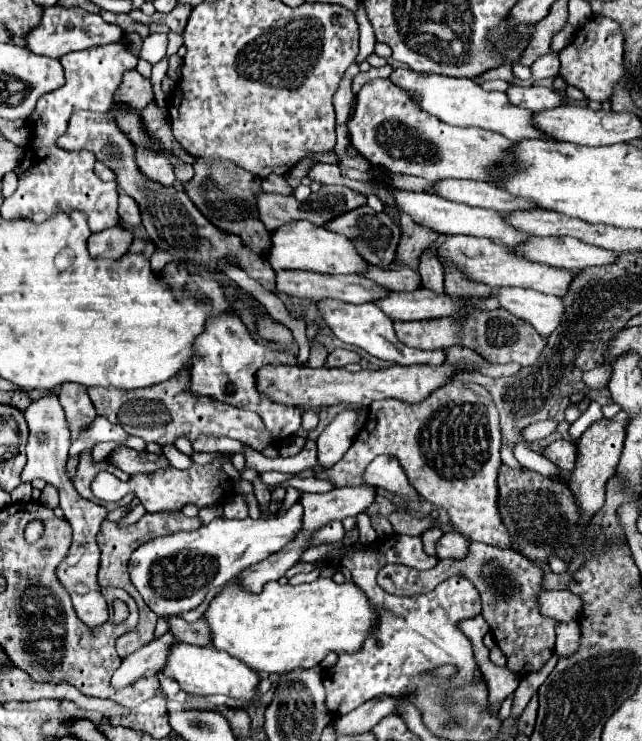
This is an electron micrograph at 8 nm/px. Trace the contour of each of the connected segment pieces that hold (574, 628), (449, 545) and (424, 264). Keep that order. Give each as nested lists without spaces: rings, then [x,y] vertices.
[[[569,621],[569,623],[557,623],[557,641],[555,641],[555,651],[559,653],[559,657],[569,657],[571,653],[577,651],[579,647],[579,625],[577,621]]]
[[[449,531],[441,537],[441,541],[437,543],[437,555],[439,559],[463,559],[467,557],[467,549],[469,549],[469,541],[459,535],[457,531]]]
[[[421,253],[419,255],[419,273],[421,273],[425,289],[433,289],[437,293],[443,291],[443,267],[437,257],[431,257],[431,253]]]

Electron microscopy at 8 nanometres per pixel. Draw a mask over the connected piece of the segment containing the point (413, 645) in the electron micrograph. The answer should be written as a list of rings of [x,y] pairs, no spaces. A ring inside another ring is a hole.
[[[393,535],[381,541],[377,551],[363,549],[351,557],[337,559],[335,567],[341,567],[343,563],[351,571],[353,583],[365,591],[371,605],[375,605],[379,611],[381,619],[377,625],[379,629],[365,641],[359,653],[339,655],[337,665],[327,671],[327,707],[331,713],[339,717],[375,697],[407,697],[427,685],[437,685],[445,691],[453,691],[457,687],[483,679],[481,669],[475,663],[471,641],[459,629],[459,621],[473,619],[481,613],[479,591],[471,585],[471,581],[463,577],[451,577],[431,593],[413,596],[391,595],[377,585],[379,569],[389,563],[415,569],[429,569],[437,565],[437,559],[429,557],[423,551],[421,537]],[[441,665],[453,665],[455,675],[447,679],[433,675],[433,671]]]

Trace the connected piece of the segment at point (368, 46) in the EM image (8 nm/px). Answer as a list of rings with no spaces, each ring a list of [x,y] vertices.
[[[359,5],[359,13],[357,13],[357,23],[359,23],[359,29],[361,29],[361,51],[357,55],[357,63],[363,63],[375,49],[376,38],[373,35],[373,29],[371,29],[371,23],[365,15],[365,9]]]

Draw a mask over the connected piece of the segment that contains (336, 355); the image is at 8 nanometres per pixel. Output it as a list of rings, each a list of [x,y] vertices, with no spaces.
[[[335,349],[329,357],[327,357],[327,367],[345,367],[349,363],[359,363],[359,355],[355,351],[347,351],[347,349]]]

